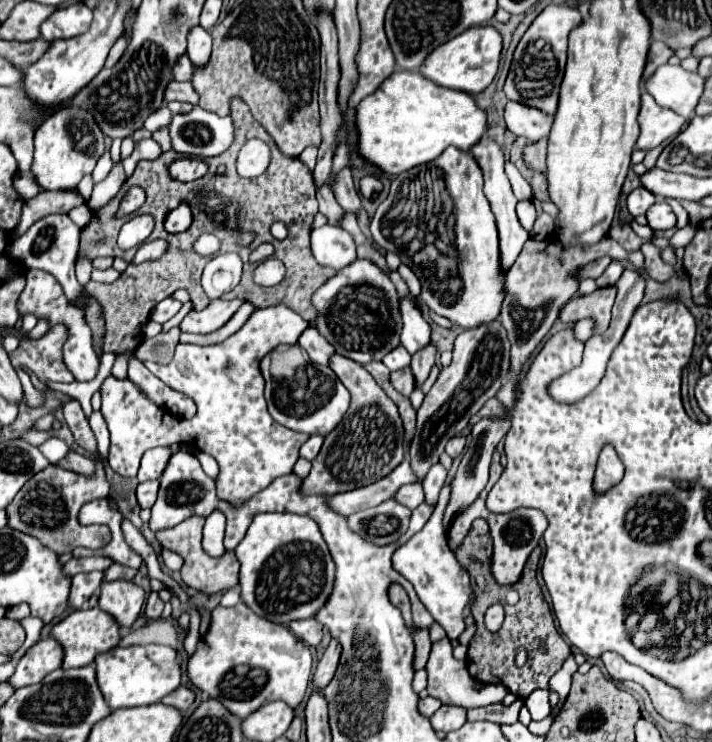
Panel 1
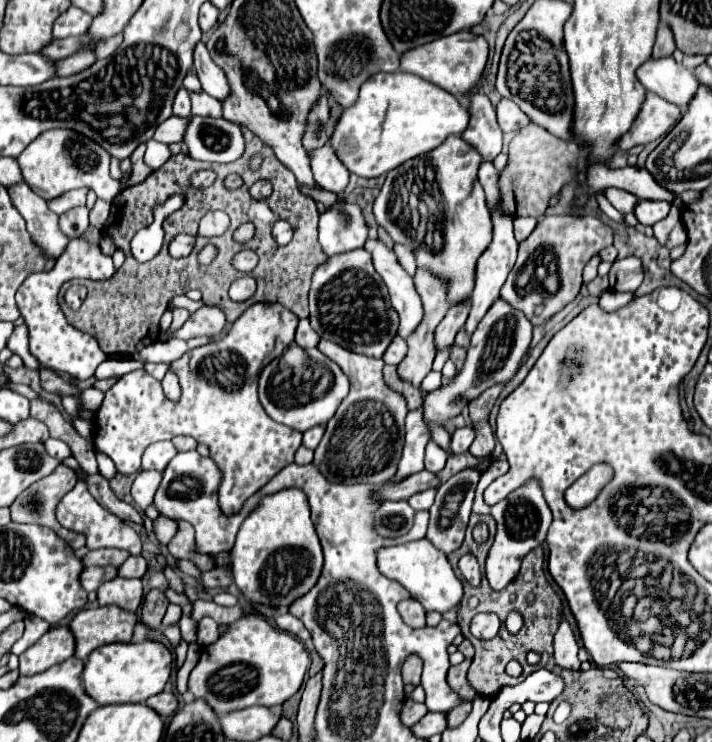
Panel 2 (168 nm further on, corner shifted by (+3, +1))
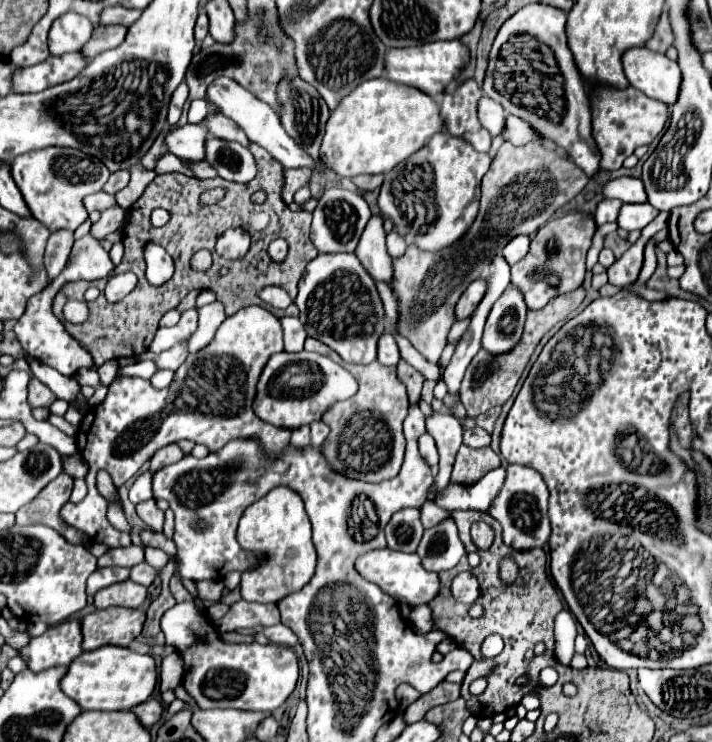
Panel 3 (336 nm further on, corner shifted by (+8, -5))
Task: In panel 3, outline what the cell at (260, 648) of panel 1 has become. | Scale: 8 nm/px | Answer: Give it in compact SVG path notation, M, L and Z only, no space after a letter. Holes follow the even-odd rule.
M181 602L169 608L160 620L167 644L173 644L185 660L183 684L199 708L237 708L237 710L277 710L295 690L299 678L297 656L291 648L279 644L241 642L225 644L213 624L197 610L193 602Z

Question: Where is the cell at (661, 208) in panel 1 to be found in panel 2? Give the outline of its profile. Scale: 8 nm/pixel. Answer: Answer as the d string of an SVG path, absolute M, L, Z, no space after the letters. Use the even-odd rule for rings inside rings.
M640 200L634 208L634 216L638 218L640 224L654 226L658 220L666 218L670 210L670 202L664 200Z

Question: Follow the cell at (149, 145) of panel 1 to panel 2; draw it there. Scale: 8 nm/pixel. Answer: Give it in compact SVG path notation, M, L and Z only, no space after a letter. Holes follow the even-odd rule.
M148 140L148 150L146 150L146 156L144 156L144 162L158 170L168 158L172 156L168 144L162 144L162 142L156 142L156 140Z

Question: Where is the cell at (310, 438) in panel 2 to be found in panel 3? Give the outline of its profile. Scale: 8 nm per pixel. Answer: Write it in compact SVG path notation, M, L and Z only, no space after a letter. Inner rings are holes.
M313 422L309 428L311 428L311 446L321 446L329 434L329 426L325 426L323 422Z

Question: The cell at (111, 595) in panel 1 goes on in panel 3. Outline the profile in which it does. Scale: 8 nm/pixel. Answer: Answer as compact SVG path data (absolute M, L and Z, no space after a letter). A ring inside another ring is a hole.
M125 580L121 584L113 584L103 588L95 594L95 608L103 610L109 606L123 606L123 608L139 608L147 598L147 588Z

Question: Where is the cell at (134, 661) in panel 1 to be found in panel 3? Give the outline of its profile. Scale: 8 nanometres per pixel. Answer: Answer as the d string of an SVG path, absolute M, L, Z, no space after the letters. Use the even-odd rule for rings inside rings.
M111 644L77 656L61 680L61 690L83 710L131 710L145 702L153 694L155 686L157 664L153 656Z

